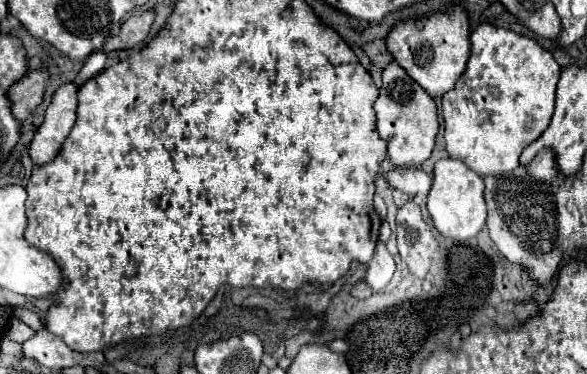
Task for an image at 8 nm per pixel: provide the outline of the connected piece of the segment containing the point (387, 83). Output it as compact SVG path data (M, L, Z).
M388 63L382 71L380 95L374 103L376 129L388 145L388 159L392 167L412 167L424 163L434 147L438 133L438 111L434 99L396 63Z

